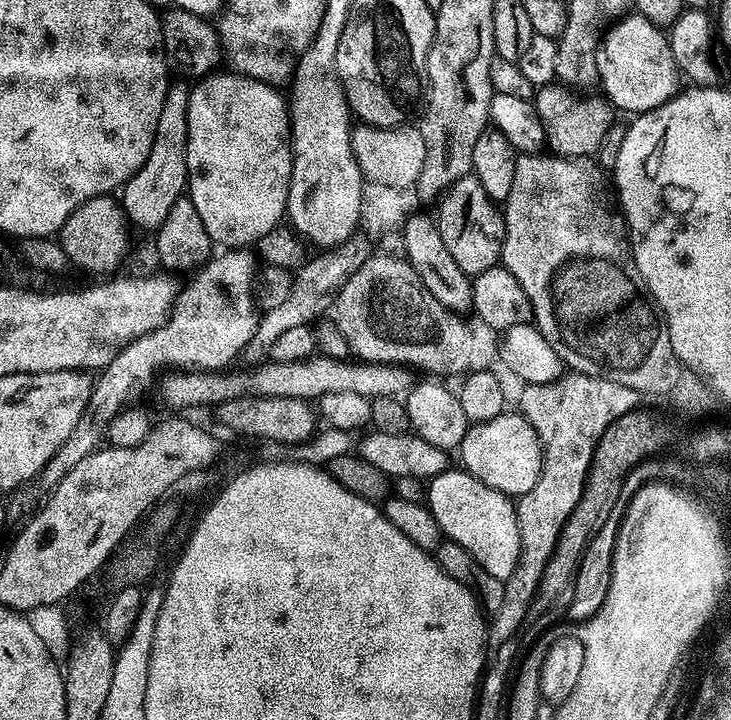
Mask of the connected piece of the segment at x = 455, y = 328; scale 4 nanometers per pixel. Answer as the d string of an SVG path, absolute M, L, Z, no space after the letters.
M374 254L340 287L330 304L330 318L342 332L351 355L369 364L422 368L439 377L469 371L472 332L455 312L446 310L418 278L407 259Z

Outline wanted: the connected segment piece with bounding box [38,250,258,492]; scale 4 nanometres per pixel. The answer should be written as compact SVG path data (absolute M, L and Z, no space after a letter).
M224 250L219 254L213 255L208 263L201 264L196 276L189 282L188 286L179 291L176 303L172 309L172 314L164 325L158 330L135 340L130 346L122 349L114 358L95 377L92 393L88 399L86 410L82 418L78 418L78 426L70 430L70 438L58 446L54 458L46 462L43 471L38 477L38 484L50 492L56 488L58 482L82 462L82 458L89 456L101 447L102 437L105 435L108 423L125 408L129 407L131 402L137 398L140 391L151 380L152 371L155 368L168 367L168 370L224 370L229 367L228 364L235 356L239 357L244 351L244 347L254 338L256 325L258 323L258 305L254 295L256 287L256 277L258 275L258 260L251 251L248 250Z

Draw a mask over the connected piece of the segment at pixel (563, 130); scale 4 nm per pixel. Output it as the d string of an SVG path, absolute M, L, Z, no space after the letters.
M560 82L539 85L534 92L534 103L536 105L536 113L544 126L547 145L551 148L555 155L565 158L592 158L597 155L602 146L602 142L606 138L606 134L614 126L614 109L603 95L588 96L592 94L581 94L579 91L573 90L571 87L565 86Z

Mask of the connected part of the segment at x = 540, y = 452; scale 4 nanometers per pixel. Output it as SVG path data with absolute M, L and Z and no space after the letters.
M505 410L490 422L472 424L462 438L458 455L464 463L461 465L474 478L494 490L505 492L510 498L519 498L530 491L534 482L538 482L544 461L544 449L540 447L534 426L516 410Z

